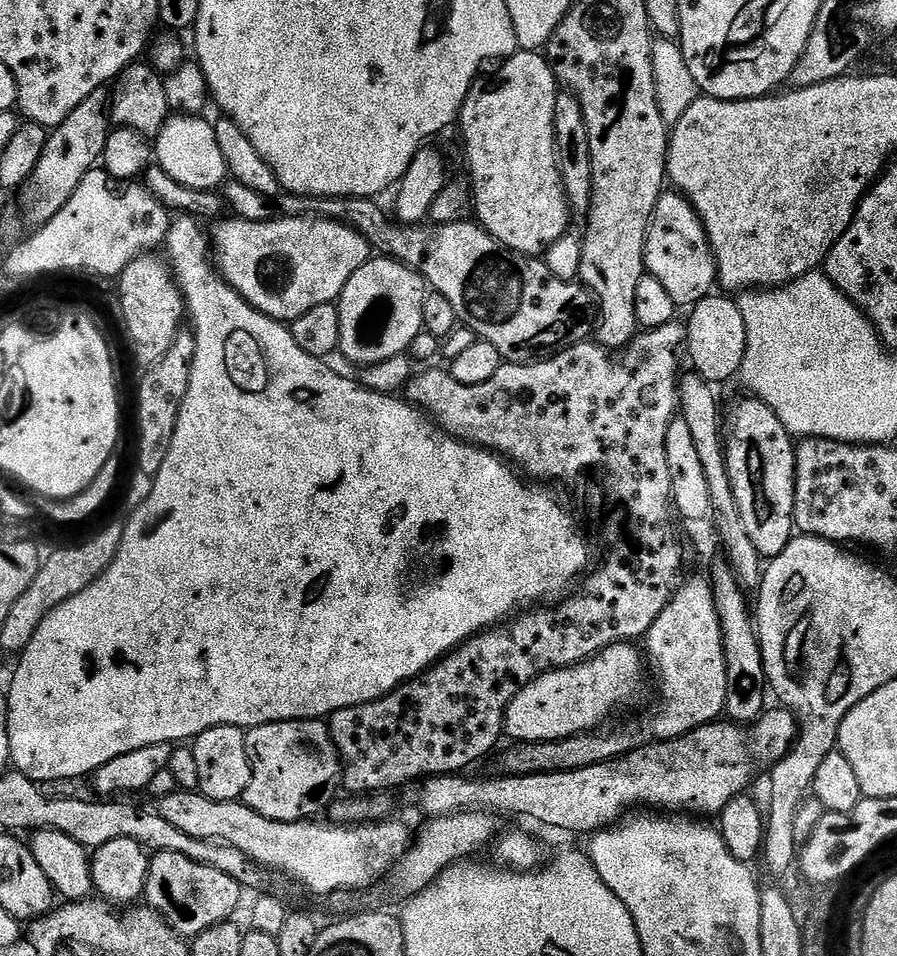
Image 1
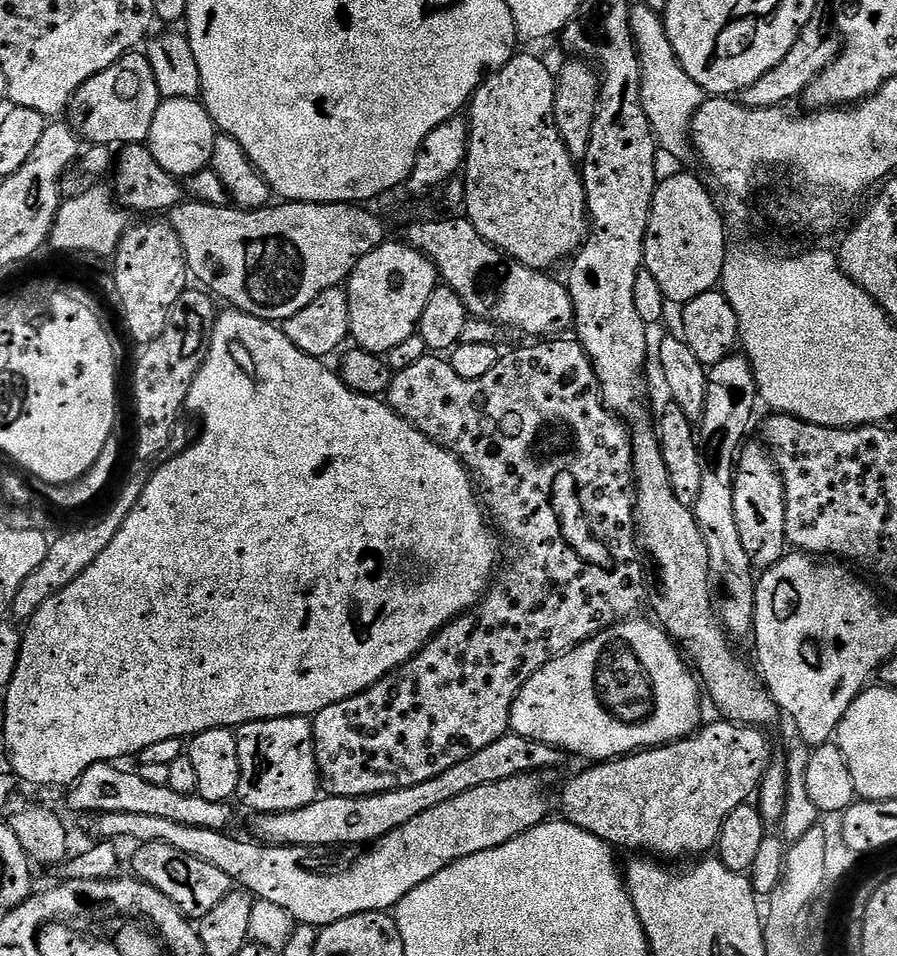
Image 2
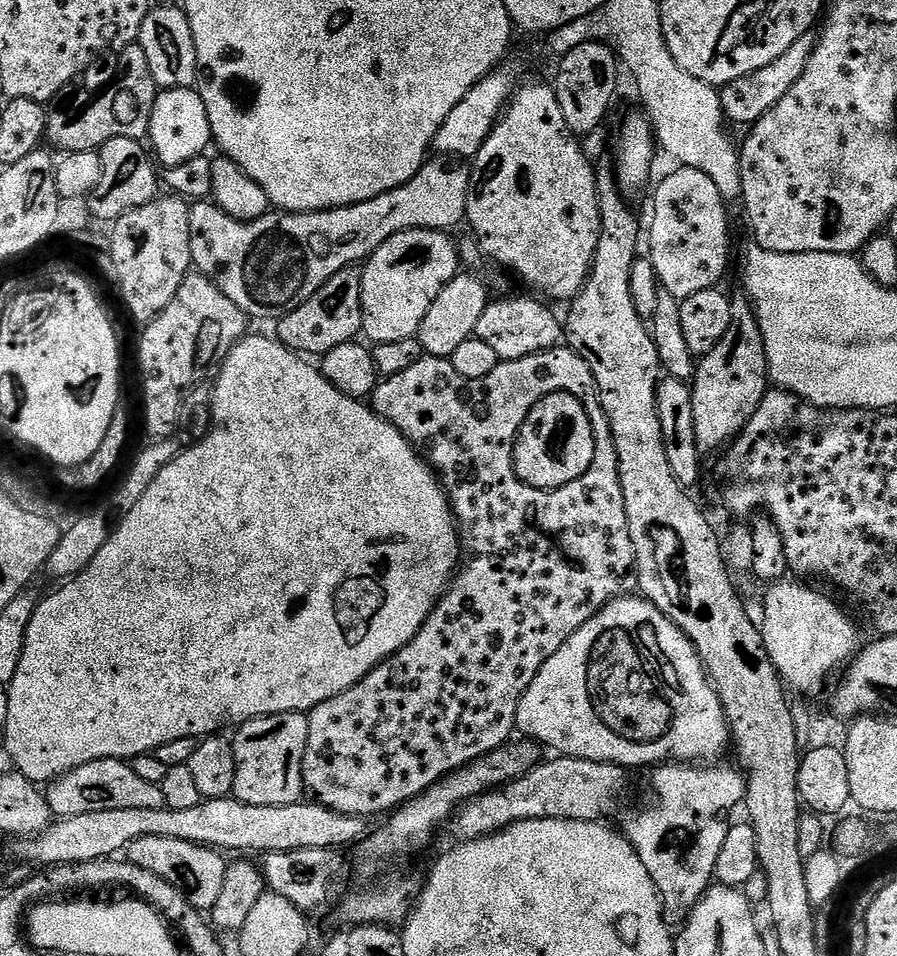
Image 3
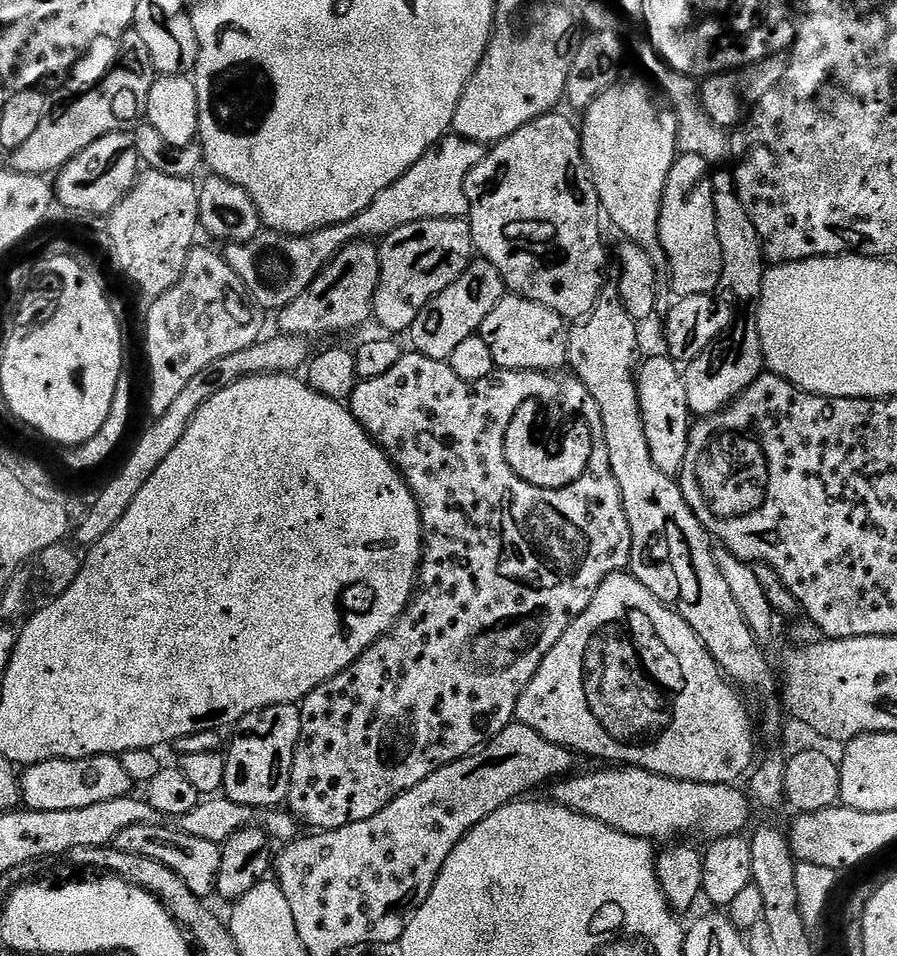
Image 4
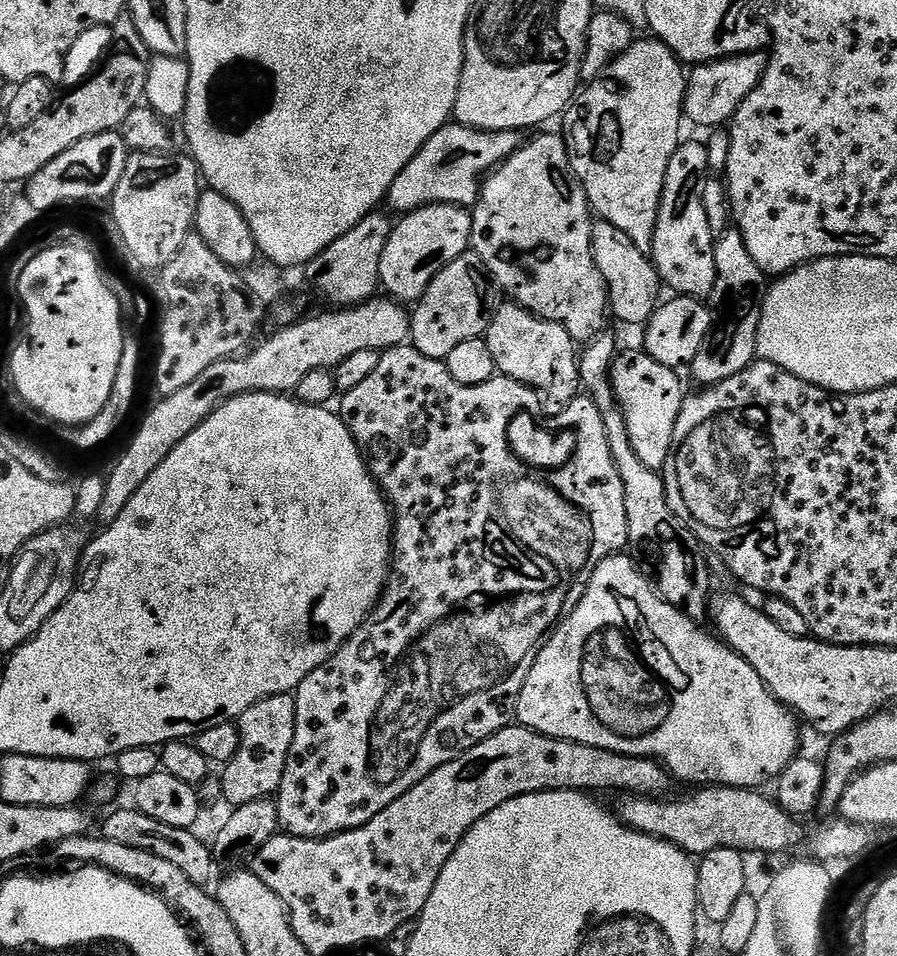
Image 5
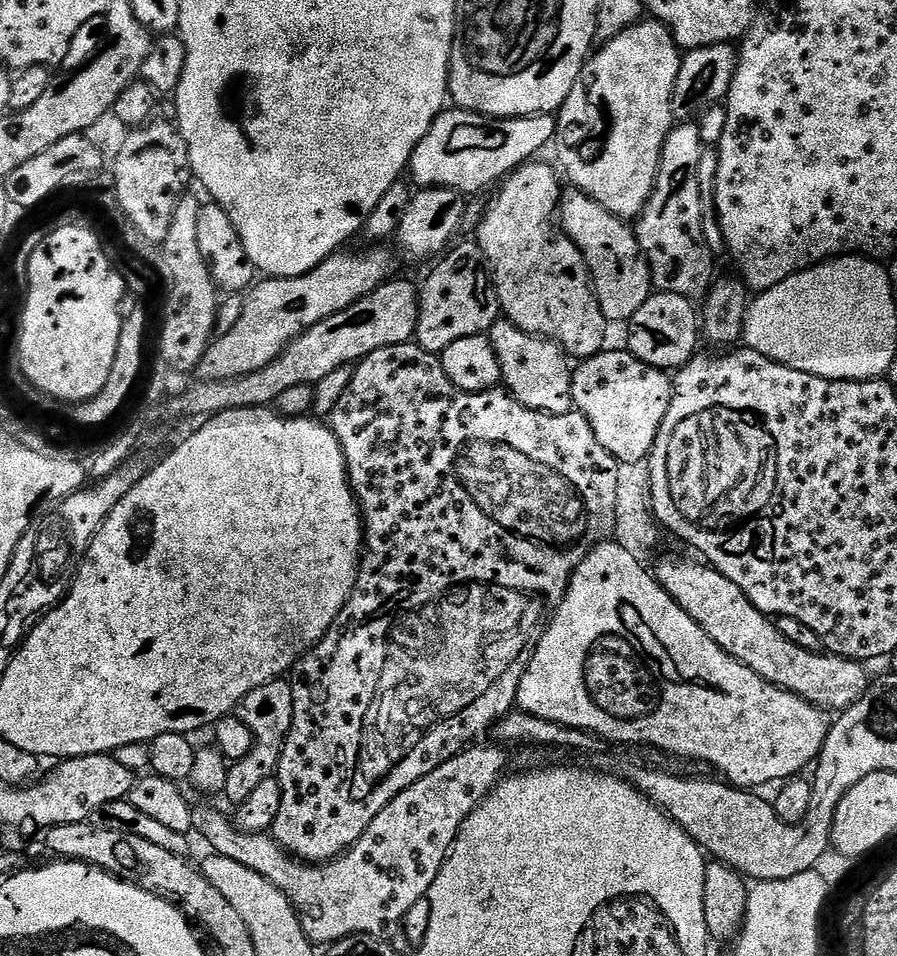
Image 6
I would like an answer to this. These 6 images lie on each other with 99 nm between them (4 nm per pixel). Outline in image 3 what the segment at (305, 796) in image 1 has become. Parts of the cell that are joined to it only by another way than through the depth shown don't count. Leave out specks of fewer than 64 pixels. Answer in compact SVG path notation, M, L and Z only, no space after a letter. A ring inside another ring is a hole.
M302 712L259 716L257 720L248 720L245 724L239 725L235 729L232 740L235 799L250 806L290 806L301 803L305 795L302 782L302 758L306 754L307 733L308 718Z

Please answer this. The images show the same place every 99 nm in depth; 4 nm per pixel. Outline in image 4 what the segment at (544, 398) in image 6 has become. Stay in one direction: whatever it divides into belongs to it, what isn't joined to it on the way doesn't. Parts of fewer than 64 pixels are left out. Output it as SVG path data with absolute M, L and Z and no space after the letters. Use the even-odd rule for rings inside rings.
M505 294L505 296L501 298L500 301L498 302L498 306L494 306L494 310L490 310L490 314L486 314L486 322L482 322L482 326L480 327L480 331L478 335L480 335L482 339L484 339L484 341L486 342L486 346L490 346L490 354L494 354L494 362L496 363L497 369L500 369L506 372L547 372L549 374L556 374L556 373L559 373L558 370L560 367L563 369L565 365L567 365L568 363L568 334L569 334L569 331L570 331L569 321L564 320L558 314L554 314L554 310L550 310L550 306L542 306L542 302L534 302L533 300L531 300L530 298L526 298L525 296L517 296L515 294Z

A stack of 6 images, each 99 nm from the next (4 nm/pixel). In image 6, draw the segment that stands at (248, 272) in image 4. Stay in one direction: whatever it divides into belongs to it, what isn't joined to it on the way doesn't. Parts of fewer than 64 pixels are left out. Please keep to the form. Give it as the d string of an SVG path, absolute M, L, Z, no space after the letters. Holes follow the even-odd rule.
M449 107L441 112L440 117L430 126L426 138L414 150L410 165L411 183L417 189L421 188L453 188L455 192L469 194L480 192L491 184L499 185L501 181L512 175L522 164L527 164L544 147L551 145L556 139L556 116L545 114L543 116L511 116L510 118L497 118L483 116L477 112L468 112L465 108Z

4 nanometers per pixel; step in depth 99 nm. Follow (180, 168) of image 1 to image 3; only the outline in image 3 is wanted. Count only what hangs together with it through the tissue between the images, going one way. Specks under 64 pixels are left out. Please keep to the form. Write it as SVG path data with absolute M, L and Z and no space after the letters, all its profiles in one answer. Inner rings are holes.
M166 88L157 91L154 110L150 114L147 139L152 140L151 151L164 168L182 166L205 155L213 138L206 114L206 102L202 102L199 91L196 88Z

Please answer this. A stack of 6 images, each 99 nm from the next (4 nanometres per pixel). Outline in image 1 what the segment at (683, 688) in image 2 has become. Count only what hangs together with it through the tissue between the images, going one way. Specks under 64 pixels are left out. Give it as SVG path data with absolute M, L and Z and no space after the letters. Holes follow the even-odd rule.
M632 642L612 644L597 656L591 656L590 659L570 668L554 668L550 672L544 672L537 680L531 680L510 702L504 715L504 736L512 742L537 744L547 740L565 740L571 736L583 736L586 732L597 731L601 725L613 719L611 716L619 708L635 702L636 695L644 688L644 672L646 676L645 657L641 649Z

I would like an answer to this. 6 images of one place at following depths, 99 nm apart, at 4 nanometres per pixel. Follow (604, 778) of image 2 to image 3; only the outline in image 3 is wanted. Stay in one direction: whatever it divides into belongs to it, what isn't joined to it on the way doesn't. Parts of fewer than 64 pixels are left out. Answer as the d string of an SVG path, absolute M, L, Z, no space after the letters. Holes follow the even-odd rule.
M665 762L653 767L649 800L641 808L623 813L625 816L622 835L630 842L630 846L634 846L638 858L642 858L642 866L646 866L646 874L650 874L656 893L660 895L664 923L669 926L683 925L688 915L695 910L696 903L713 887L718 853L722 850L730 827L730 820L724 815L735 804L736 807L743 805L746 777L739 767L731 768L724 763L712 762L707 766L701 766L696 762Z

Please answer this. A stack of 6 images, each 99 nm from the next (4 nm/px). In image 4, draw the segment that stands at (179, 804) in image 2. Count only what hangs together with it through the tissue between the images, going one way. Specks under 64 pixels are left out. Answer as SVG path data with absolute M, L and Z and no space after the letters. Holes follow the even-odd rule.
M119 755L47 760L27 765L19 777L20 798L23 807L30 812L86 810L86 806L98 806L98 802L114 802L114 798L129 795L134 788L130 774L122 770Z

